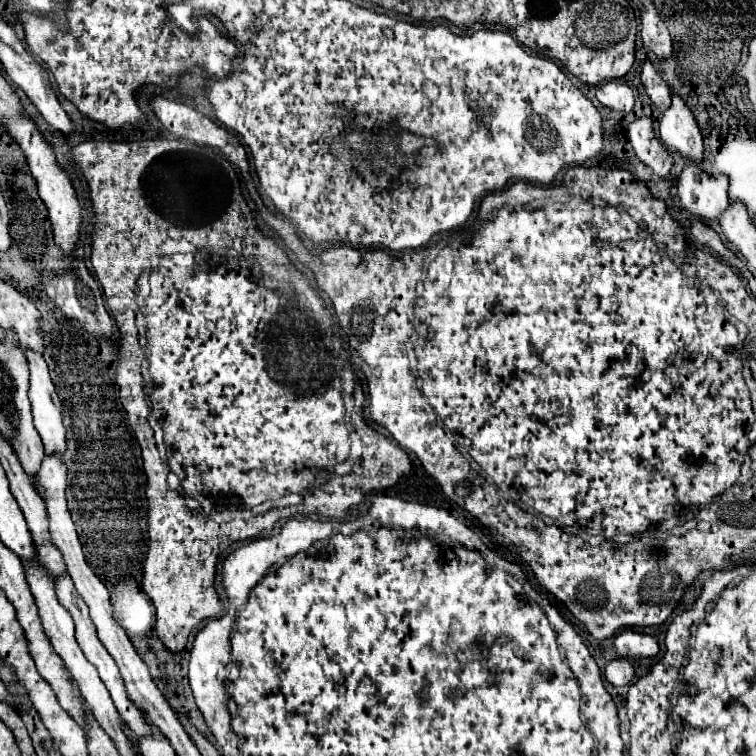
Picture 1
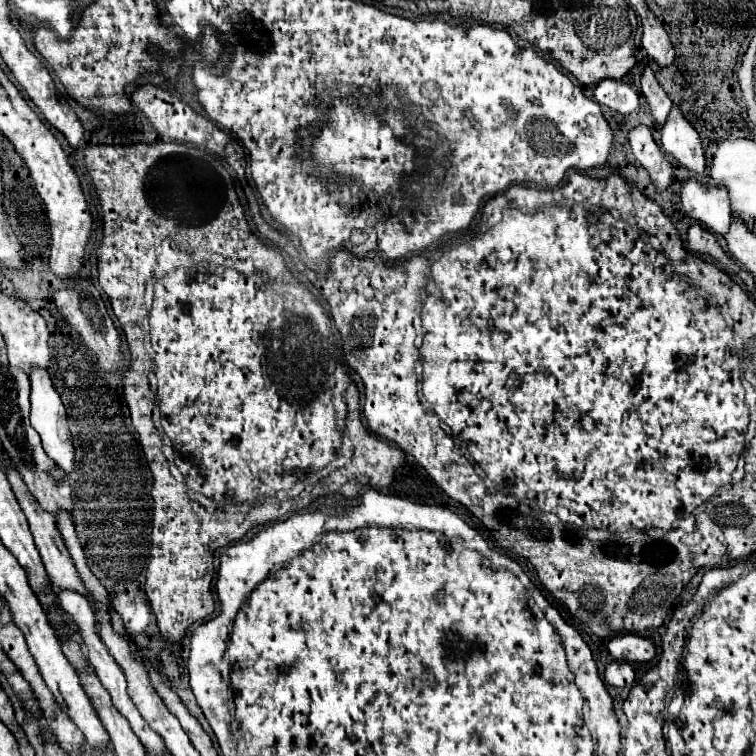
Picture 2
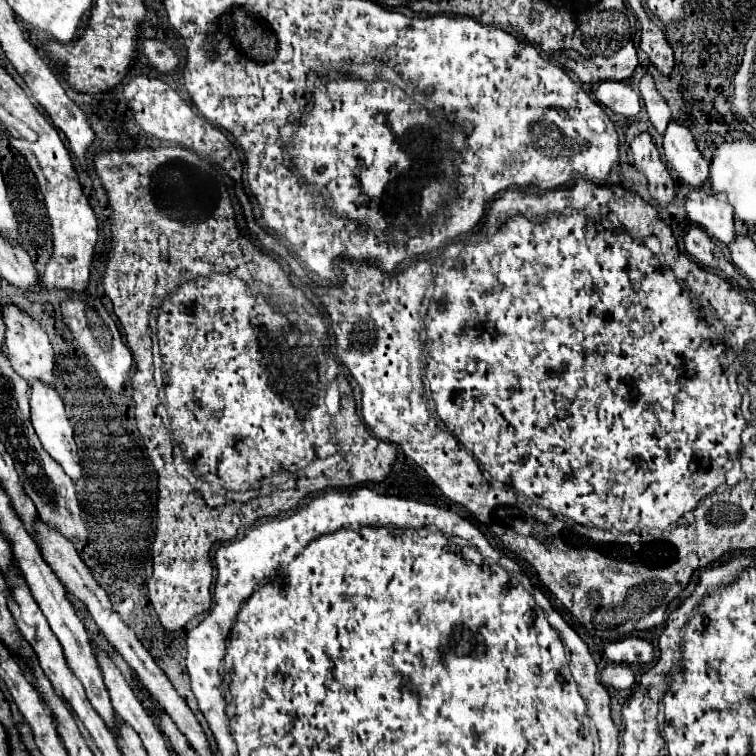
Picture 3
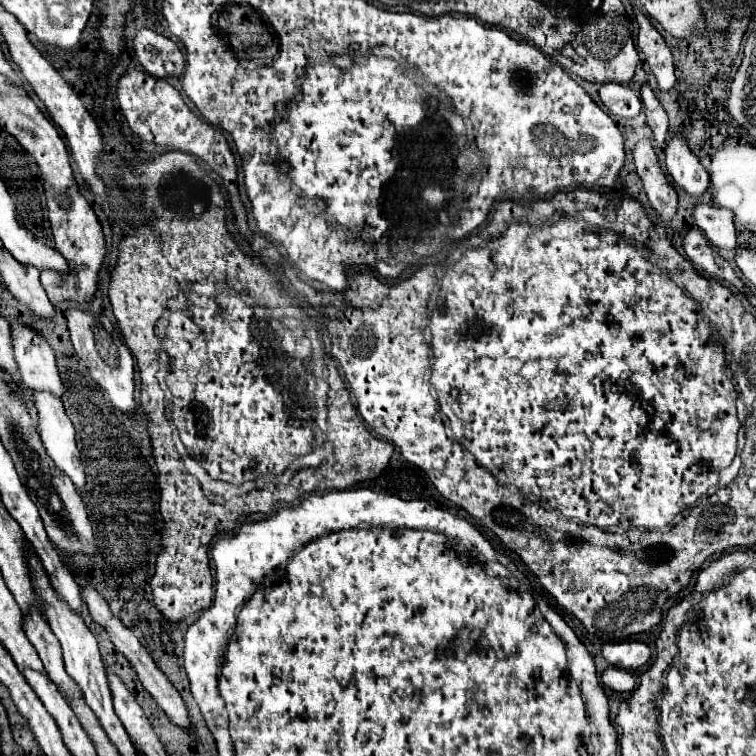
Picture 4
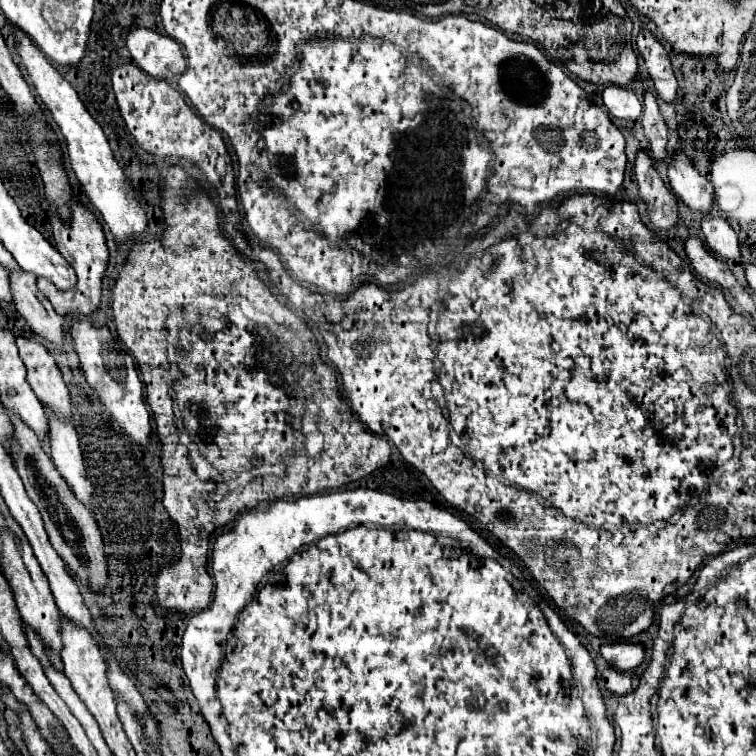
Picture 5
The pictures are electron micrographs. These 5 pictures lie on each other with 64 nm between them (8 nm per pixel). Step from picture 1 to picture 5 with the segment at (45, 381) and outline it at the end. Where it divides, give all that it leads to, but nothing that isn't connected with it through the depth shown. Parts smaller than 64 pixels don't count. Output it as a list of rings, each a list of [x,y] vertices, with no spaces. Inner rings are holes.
[[[44,408],[48,418],[48,448],[50,456],[56,464],[56,470],[68,480],[72,486],[76,498],[90,506],[92,502],[92,482],[86,476],[86,466],[82,458],[82,450],[78,444],[78,434],[72,424],[64,422],[60,416],[56,416],[52,410]]]

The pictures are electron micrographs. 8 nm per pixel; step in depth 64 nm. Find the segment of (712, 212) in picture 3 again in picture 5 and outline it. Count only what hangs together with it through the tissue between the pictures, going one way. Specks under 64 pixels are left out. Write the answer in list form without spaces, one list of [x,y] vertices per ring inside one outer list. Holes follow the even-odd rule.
[[[706,214],[702,216],[702,232],[706,238],[706,244],[710,246],[710,250],[728,260],[734,262],[740,256],[740,248],[738,248],[738,236],[732,230],[732,226],[728,224],[728,220],[720,214]]]

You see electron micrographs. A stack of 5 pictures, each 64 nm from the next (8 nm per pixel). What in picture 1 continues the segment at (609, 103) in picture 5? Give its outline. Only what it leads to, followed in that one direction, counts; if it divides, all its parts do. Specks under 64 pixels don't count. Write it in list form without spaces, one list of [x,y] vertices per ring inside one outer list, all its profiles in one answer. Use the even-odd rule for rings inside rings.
[[[602,82],[596,88],[596,98],[600,100],[600,104],[608,106],[610,110],[618,110],[618,112],[632,112],[634,108],[634,92],[630,86],[620,84],[620,82]]]

